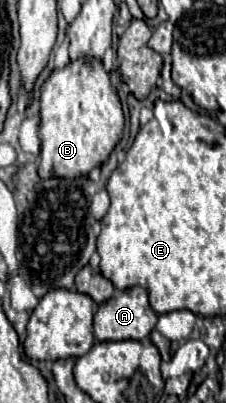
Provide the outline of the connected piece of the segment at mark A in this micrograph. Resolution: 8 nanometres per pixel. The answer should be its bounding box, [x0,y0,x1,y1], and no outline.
[93,286,157,342]

